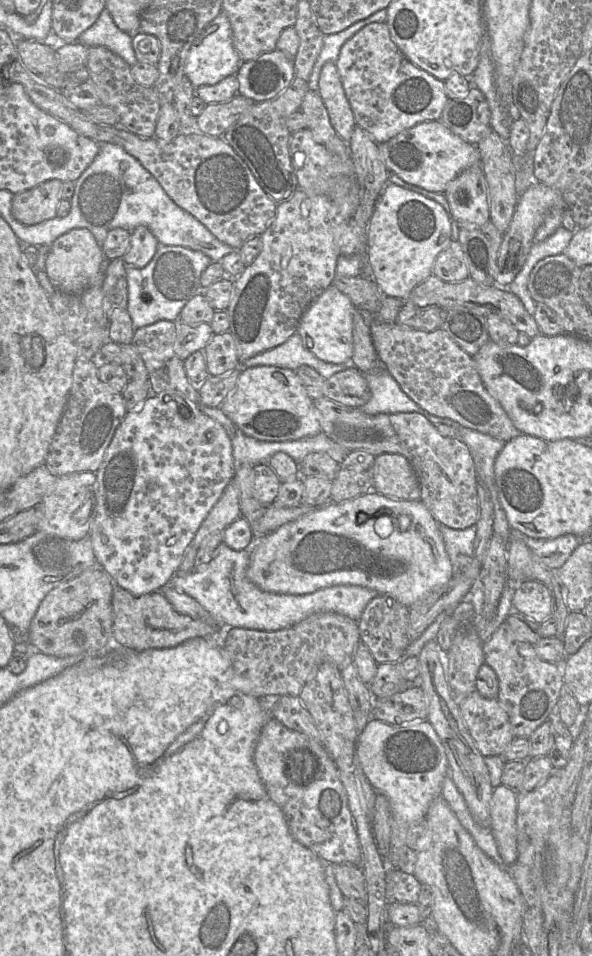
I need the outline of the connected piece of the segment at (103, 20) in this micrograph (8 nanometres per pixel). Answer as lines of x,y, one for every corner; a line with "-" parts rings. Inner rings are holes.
104,8
97,21
85,30
78,38
86,47
103,46
120,56
127,64
137,63
132,46
132,36
121,31
114,23
110,12

